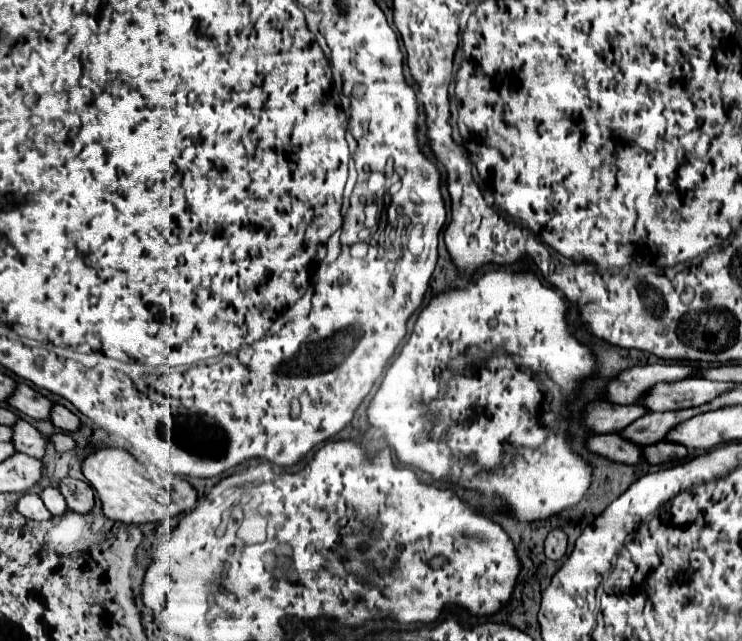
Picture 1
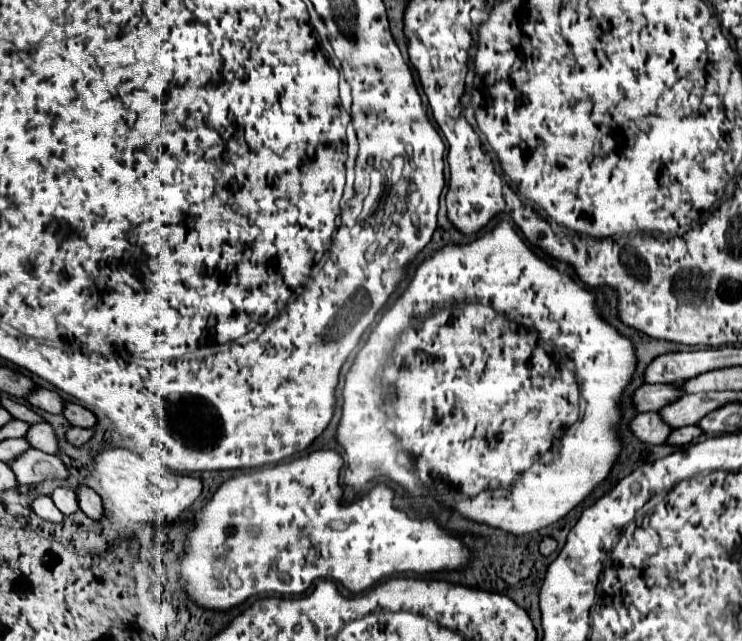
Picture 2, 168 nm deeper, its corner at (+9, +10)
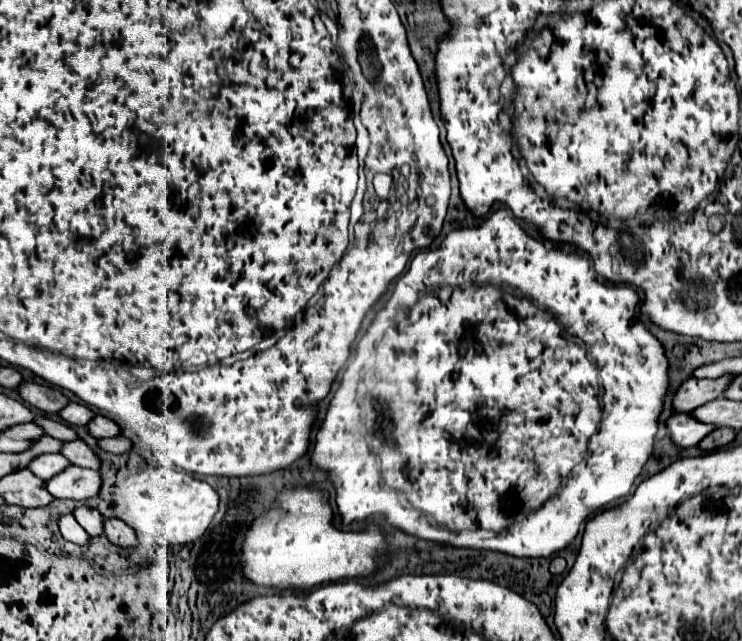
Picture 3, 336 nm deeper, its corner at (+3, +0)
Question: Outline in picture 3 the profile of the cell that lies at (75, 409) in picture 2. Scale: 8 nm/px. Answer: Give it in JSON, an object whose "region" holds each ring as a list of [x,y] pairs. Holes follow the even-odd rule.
{"region":[[[96,416],[96,418],[88,424],[88,430],[90,430],[90,434],[96,436],[96,438],[110,438],[110,436],[118,436],[118,434],[122,432],[120,426],[118,426],[114,420],[106,418],[106,416]]]}

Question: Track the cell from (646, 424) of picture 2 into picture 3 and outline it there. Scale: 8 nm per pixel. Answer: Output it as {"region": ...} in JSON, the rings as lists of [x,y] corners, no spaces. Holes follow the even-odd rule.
{"region":[[[672,414],[666,424],[672,434],[672,440],[682,448],[698,446],[698,442],[704,436],[708,436],[712,430],[716,430],[716,426],[704,424],[704,422],[696,420],[692,414]]]}

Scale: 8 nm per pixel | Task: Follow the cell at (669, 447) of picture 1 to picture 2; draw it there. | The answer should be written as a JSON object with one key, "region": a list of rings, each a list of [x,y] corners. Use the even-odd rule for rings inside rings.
{"region":[[[686,426],[686,428],[676,428],[670,432],[666,444],[670,446],[684,446],[684,444],[690,444],[692,440],[700,438],[702,430],[698,430],[698,426]]]}

